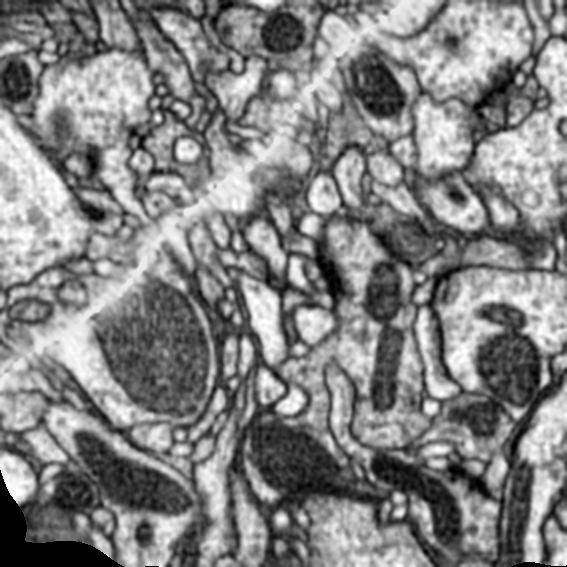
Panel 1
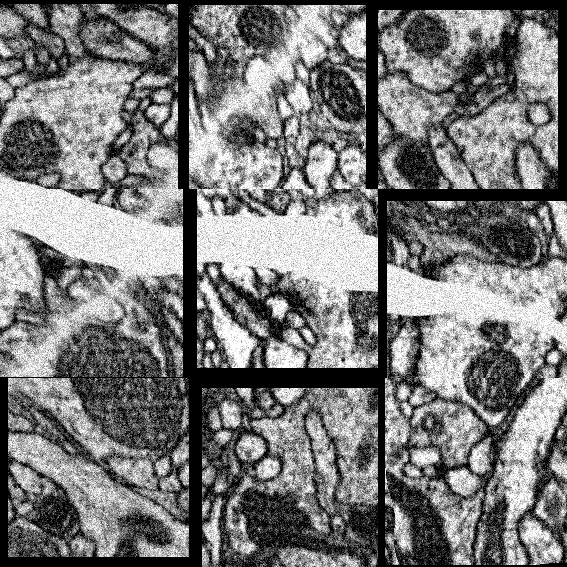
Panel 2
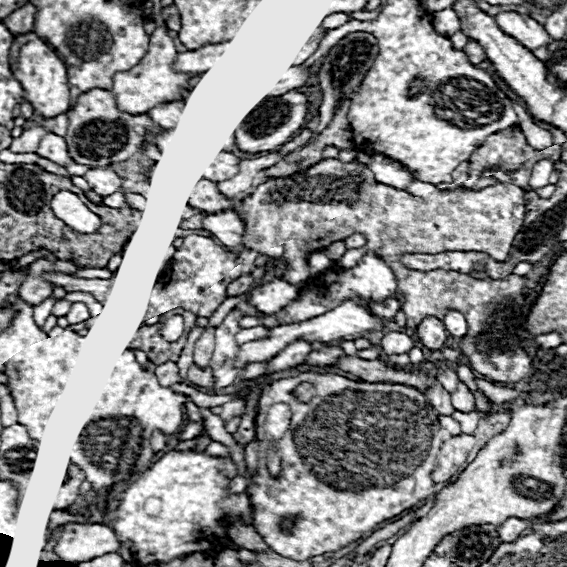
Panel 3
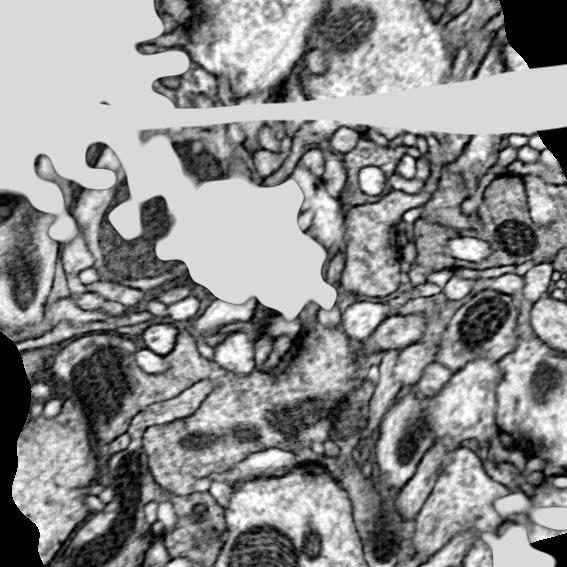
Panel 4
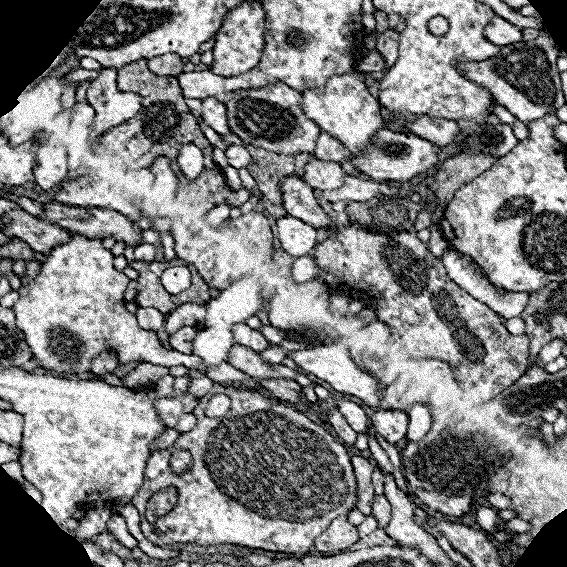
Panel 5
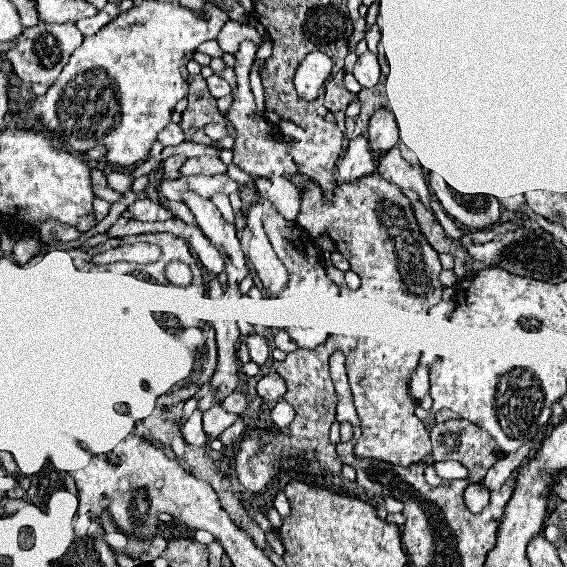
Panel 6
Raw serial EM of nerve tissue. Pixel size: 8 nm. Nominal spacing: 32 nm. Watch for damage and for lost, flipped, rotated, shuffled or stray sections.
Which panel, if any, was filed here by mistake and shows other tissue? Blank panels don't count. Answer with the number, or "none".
none

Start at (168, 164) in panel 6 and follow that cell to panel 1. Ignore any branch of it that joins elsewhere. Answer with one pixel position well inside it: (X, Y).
(155, 203)

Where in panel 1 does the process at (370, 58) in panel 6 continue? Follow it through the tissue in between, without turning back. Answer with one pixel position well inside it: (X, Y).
(330, 97)

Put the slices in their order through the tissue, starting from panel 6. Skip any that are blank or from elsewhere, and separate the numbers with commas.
6, 3, 2, 4, 5, 1

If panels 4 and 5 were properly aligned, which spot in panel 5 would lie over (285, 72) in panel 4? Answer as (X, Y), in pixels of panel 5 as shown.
(123, 392)

